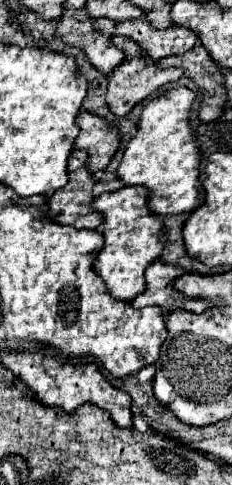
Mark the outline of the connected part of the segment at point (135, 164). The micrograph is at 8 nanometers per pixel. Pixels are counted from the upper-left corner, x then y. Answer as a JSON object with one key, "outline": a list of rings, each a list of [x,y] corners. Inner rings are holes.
{"outline":[[[174,88],[160,98],[150,100],[140,116],[138,134],[130,140],[118,168],[124,184],[138,184],[150,190],[150,210],[156,216],[172,216],[192,212],[204,204],[204,188],[200,184],[200,150],[196,132],[190,124],[190,108],[196,94],[186,88]]]}

